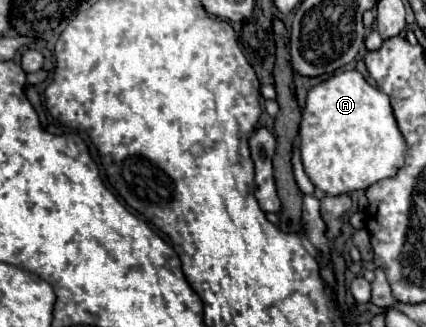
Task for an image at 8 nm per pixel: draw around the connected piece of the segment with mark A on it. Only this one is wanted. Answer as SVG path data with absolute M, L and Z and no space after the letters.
M338 71L310 87L300 123L300 155L316 189L326 195L366 189L402 167L404 149L388 95L368 85L360 71Z

